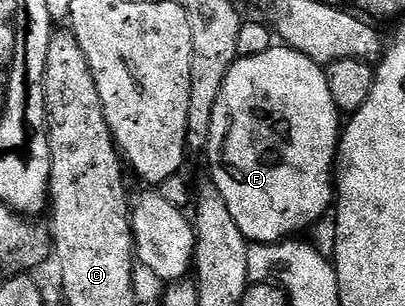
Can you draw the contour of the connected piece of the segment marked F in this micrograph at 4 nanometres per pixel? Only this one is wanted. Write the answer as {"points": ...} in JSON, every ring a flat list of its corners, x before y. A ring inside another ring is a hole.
{"points":[[273,45,266,53,258,53,258,57,237,58,230,73,226,73,226,81,222,81,222,93,218,93,218,101,214,104,214,121,210,121,206,156,208,155,208,167,212,170,210,181,218,189,218,193,222,193,222,201,226,201,226,206,230,208,230,217,234,217,238,229,242,229,249,244,291,240,299,236,296,235,299,231,314,226,327,211,329,214,334,203,334,168,341,134,342,112,334,105,334,97,330,97,328,76,321,64,310,61,310,57,283,45]]}

